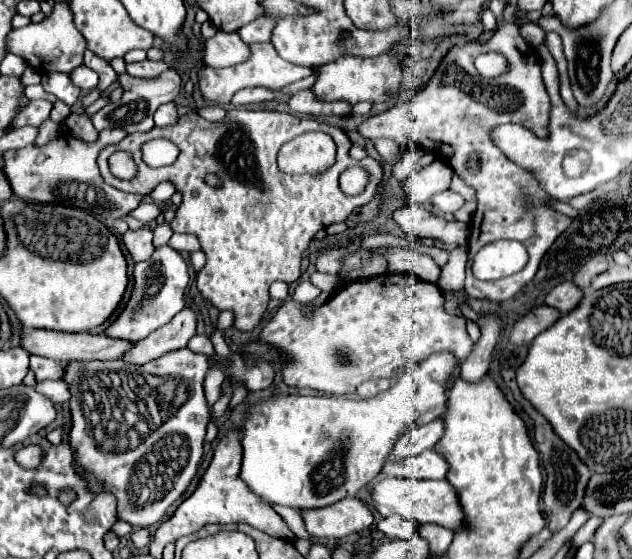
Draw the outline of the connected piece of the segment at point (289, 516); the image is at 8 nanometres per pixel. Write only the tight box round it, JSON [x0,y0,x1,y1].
[271,504,312,542]

